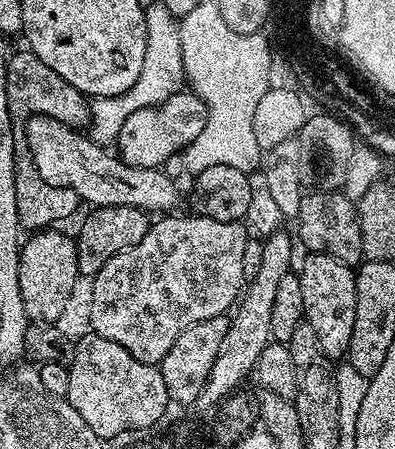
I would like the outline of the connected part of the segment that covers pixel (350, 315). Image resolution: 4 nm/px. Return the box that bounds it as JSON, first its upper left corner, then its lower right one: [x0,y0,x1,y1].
[298,253,356,361]

